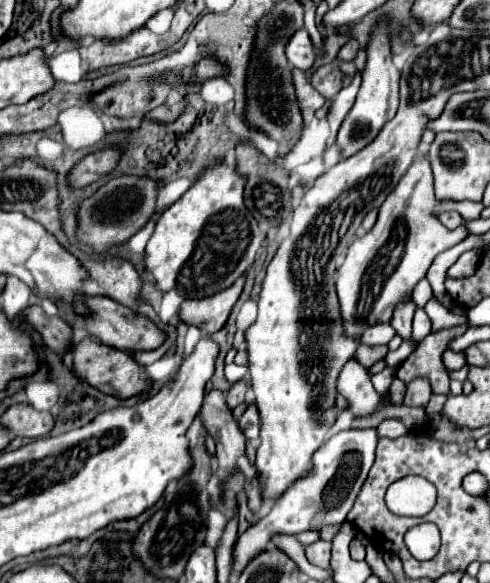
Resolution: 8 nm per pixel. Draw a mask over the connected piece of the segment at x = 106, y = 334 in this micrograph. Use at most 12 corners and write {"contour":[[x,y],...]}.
{"contour":[[89,298],[91,316],[77,318],[75,330],[107,346],[137,352],[167,340],[145,314],[111,298]]}

